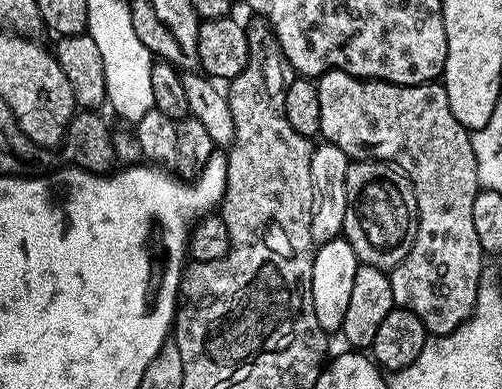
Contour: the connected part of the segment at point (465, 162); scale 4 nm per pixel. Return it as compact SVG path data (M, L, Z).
M330 69L316 81L320 95L320 134L329 144L340 147L344 155L359 161L384 161L406 174L418 204L418 230L414 246L402 264L389 270L392 299L399 309L412 311L426 325L427 334L443 337L460 327L472 315L478 286L484 280L484 254L472 224L472 203L480 188L476 179L476 155L472 155L470 133L452 115L446 86L393 85L387 81L368 81L339 69Z

